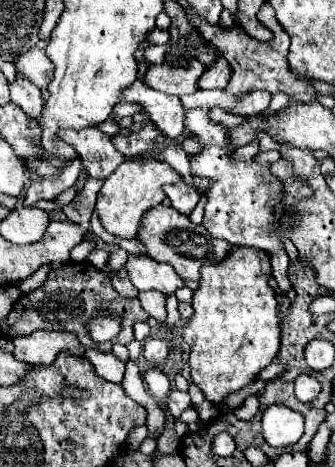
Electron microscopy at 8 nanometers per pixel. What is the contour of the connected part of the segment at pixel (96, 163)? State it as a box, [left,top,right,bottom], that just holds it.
[60,128,124,178]

